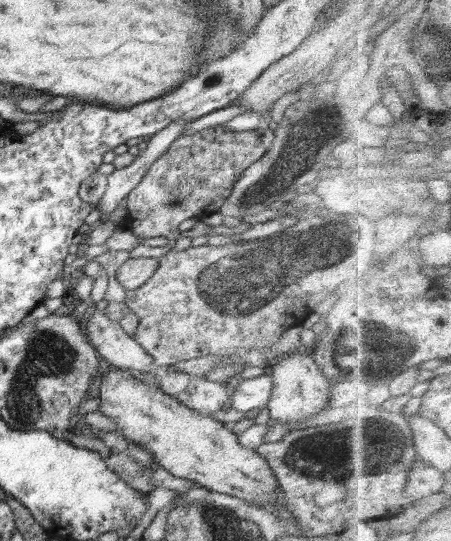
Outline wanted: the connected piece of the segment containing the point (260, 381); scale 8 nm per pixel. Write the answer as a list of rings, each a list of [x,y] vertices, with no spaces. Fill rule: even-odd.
[[[268,373],[252,380],[242,380],[229,396],[232,400],[231,408],[244,413],[254,408],[266,409],[272,389],[272,378]]]

